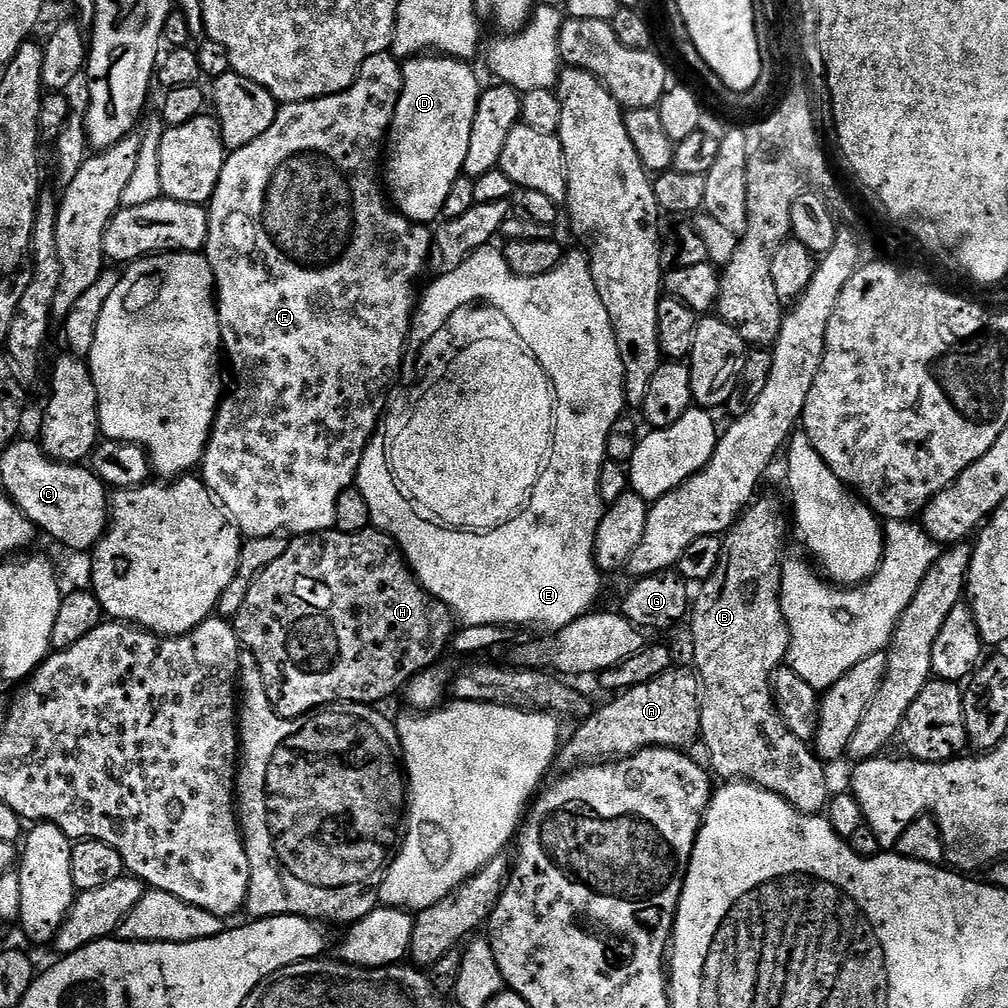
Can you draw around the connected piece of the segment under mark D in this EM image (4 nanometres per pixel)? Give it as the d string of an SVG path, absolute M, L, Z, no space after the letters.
M421 54L403 65L404 85L386 141L386 192L396 211L413 224L428 226L431 220L441 219L451 187L463 173L470 130L482 91L482 84L476 81L471 67L471 63L443 54Z

